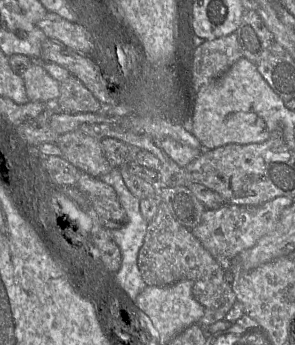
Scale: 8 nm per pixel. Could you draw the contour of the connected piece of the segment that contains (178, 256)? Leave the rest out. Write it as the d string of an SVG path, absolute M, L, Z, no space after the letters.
M160 201L155 218L148 223L144 242L138 253L138 267L147 286L167 286L181 280L193 281L192 294L204 308L203 317L196 323L201 327L208 327L225 319L237 301L229 273L202 246L190 229L174 219L163 201Z

